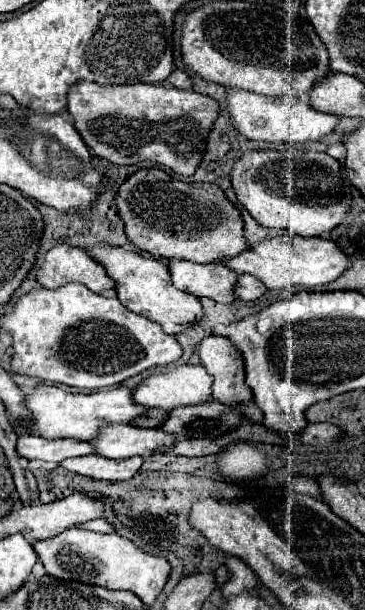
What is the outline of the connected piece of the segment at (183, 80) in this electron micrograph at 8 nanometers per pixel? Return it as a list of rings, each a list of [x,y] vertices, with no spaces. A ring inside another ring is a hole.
[[[175,69],[167,81],[173,87],[177,87],[177,89],[191,89],[193,87],[193,79],[185,71],[181,71],[181,69]]]

